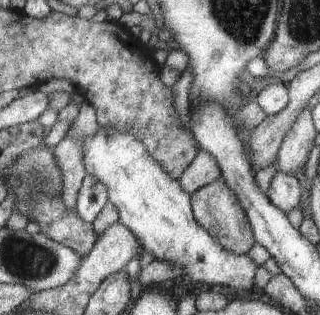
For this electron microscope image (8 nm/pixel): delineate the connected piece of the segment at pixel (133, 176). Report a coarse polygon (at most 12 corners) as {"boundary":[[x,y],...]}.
{"boundary":[[101,127],[88,175],[156,260],[250,289],[260,265],[196,221],[144,142]]}

